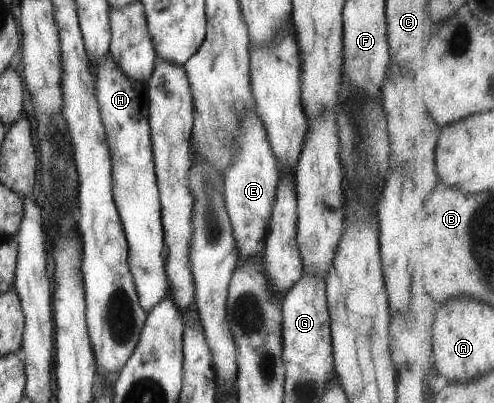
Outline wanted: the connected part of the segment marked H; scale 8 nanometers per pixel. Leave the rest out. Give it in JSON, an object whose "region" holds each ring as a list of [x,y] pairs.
{"region":[[[110,55],[97,58],[92,68],[95,96],[111,165],[111,192],[115,208],[127,241],[127,264],[135,283],[138,303],[149,314],[168,293],[168,278],[164,272],[164,240],[160,219],[160,202],[153,166],[148,105],[141,82],[129,80]]]}

